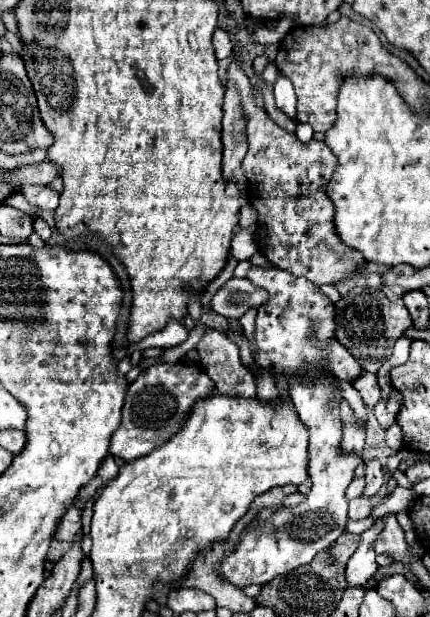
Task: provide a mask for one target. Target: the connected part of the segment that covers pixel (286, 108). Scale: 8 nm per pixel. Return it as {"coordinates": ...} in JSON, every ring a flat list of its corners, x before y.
{"coordinates":[[278,73,276,77,276,83,274,83,274,97,276,97,276,107,280,111,284,111,290,119,296,117,296,95,294,95,294,87,292,87,292,81]]}

